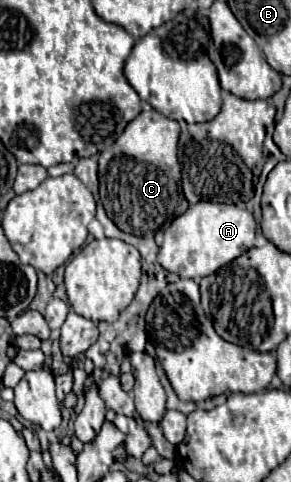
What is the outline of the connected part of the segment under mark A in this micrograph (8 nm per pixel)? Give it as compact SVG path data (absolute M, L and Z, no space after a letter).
M197 203L179 215L165 231L165 241L159 251L159 263L179 277L207 277L219 267L231 263L255 245L257 223L253 215L235 204Z

